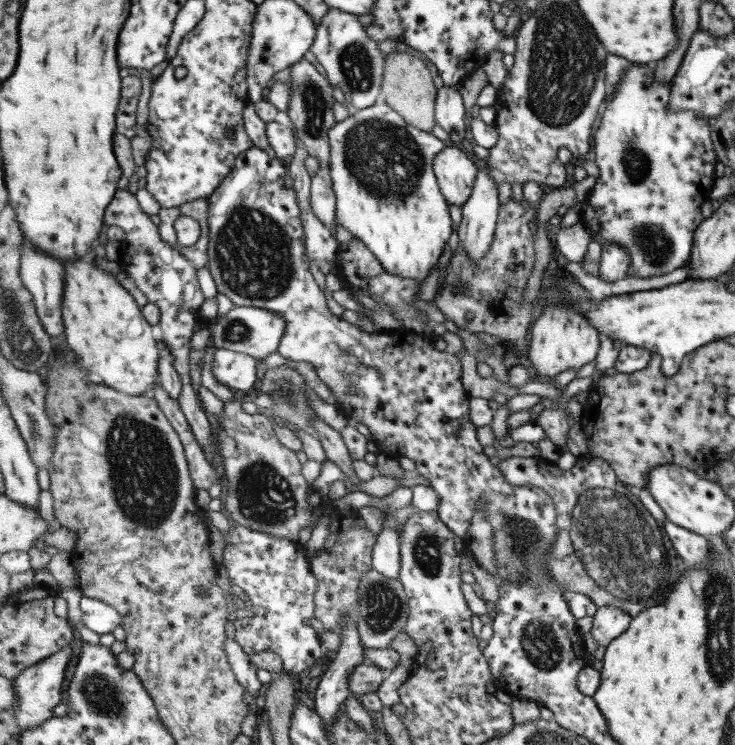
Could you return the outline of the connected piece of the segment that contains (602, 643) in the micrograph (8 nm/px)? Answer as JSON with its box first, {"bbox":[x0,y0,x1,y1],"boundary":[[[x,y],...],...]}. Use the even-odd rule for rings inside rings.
{"bbox":[592,607,632,662],"boundary":[[[598,607],[598,611],[594,615],[592,634],[596,637],[599,648],[597,648],[597,652],[593,652],[592,662],[604,659],[609,643],[630,628],[632,618],[629,612],[621,607]]]}

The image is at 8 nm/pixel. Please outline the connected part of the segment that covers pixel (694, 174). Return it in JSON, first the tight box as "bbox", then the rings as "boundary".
{"bbox":[582,63,717,278],"boundary":[[[633,63],[626,76],[616,84],[616,92],[607,94],[602,119],[595,133],[592,158],[599,168],[599,177],[588,197],[582,222],[593,232],[592,241],[621,243],[629,249],[633,276],[651,278],[669,274],[692,257],[696,230],[704,219],[699,206],[713,184],[713,168],[717,164],[715,147],[711,146],[711,125],[708,118],[693,110],[670,110],[672,86],[660,82],[649,65]]]}

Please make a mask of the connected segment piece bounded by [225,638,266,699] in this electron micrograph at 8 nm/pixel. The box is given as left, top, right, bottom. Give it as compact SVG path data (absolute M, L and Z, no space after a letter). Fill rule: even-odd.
M226 638L225 652L227 652L227 658L229 658L229 664L231 664L233 672L253 699L256 699L258 694L262 695L266 688L259 680L258 670L260 668L253 663L252 655L247 654L241 644L231 638Z

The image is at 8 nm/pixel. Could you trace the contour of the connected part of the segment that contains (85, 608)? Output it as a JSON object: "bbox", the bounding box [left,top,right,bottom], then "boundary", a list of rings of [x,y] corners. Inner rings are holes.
{"bbox":[80,596,123,637],"boundary":[[[83,596],[80,609],[85,627],[96,633],[97,637],[110,634],[123,625],[121,613],[100,599]]]}

